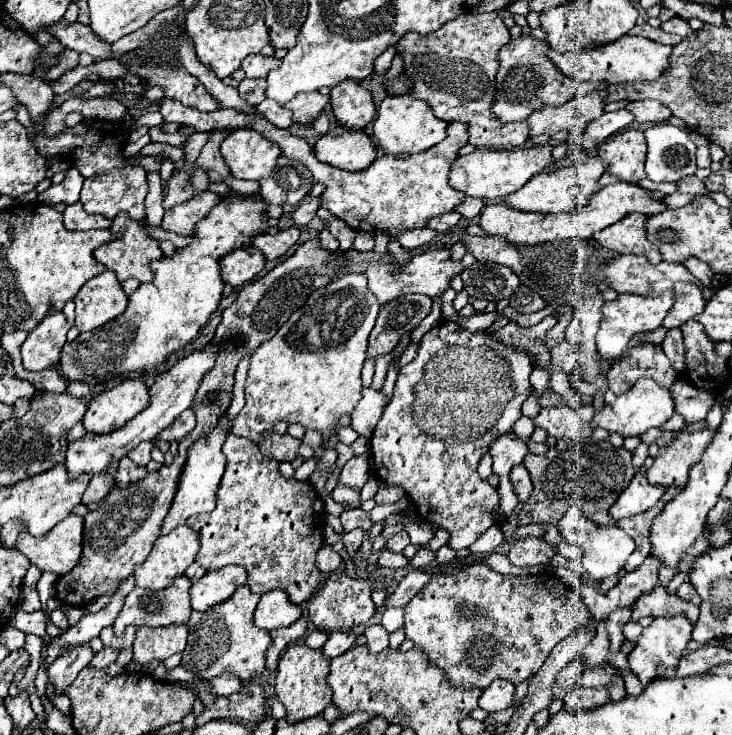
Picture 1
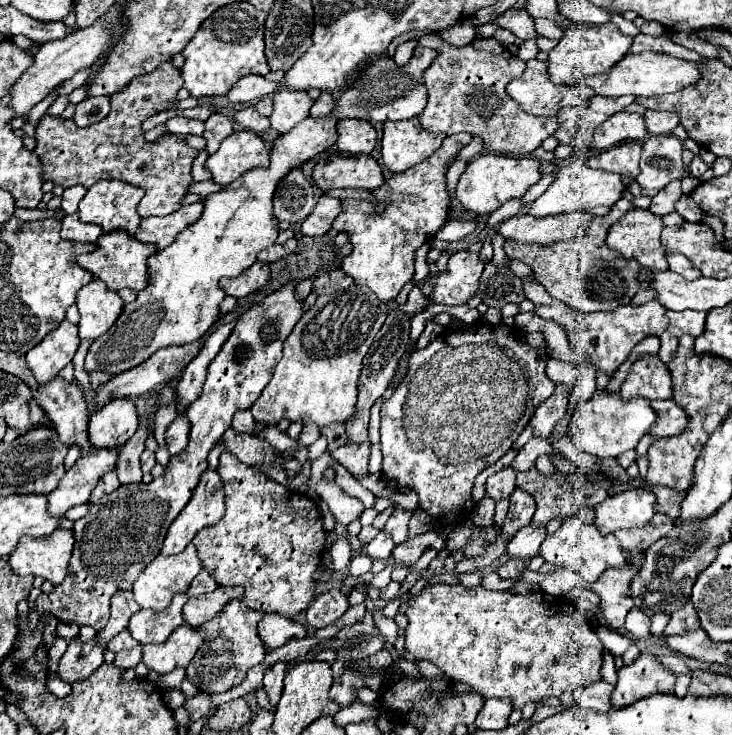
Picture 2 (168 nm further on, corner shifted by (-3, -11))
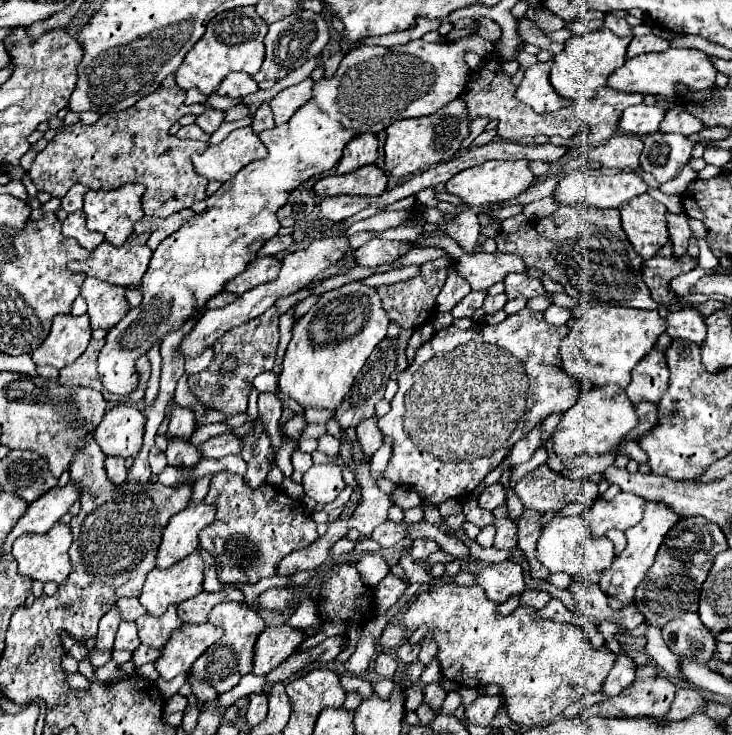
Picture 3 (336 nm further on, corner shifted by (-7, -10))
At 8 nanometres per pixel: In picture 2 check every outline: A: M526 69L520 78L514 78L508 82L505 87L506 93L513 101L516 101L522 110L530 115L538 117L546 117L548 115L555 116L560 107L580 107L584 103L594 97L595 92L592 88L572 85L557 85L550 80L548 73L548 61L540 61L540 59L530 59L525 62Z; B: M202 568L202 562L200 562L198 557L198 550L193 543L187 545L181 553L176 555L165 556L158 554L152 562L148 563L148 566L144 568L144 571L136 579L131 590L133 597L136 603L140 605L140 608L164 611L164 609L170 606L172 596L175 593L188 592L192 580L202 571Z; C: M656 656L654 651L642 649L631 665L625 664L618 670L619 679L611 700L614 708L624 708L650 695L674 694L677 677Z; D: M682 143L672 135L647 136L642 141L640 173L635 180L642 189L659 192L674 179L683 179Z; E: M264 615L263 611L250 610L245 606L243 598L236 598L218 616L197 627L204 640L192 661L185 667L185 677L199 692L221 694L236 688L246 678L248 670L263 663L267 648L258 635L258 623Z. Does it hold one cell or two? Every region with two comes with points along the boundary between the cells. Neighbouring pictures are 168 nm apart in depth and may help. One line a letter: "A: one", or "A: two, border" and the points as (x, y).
A: one
B: one
C: one
D: one
E: one

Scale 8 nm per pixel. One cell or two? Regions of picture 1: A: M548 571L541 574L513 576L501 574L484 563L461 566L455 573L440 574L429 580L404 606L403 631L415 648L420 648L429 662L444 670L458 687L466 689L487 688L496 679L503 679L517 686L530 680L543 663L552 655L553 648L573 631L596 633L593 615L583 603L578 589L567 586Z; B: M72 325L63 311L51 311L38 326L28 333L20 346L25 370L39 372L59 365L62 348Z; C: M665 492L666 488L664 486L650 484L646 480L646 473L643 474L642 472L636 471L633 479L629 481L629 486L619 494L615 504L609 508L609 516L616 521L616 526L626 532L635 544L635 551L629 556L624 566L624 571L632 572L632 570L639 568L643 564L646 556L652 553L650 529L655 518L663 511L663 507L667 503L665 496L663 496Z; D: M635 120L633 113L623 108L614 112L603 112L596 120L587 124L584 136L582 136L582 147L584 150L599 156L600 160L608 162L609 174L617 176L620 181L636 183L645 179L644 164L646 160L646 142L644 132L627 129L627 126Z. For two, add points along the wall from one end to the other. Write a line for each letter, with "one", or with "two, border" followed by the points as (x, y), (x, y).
A: one
B: one
C: two, border (663, 496), (647, 510), (634, 515), (628, 515), (616, 521)
D: two, border (626, 129), (622, 128), (607, 138), (595, 149), (594, 153)

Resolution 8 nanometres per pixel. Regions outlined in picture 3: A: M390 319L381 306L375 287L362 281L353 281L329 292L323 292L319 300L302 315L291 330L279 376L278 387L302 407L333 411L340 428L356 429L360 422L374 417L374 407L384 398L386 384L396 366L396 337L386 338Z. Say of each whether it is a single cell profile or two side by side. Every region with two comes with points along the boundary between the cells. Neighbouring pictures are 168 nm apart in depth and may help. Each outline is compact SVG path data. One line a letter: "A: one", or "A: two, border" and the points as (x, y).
A: two, border (385, 336), (365, 359), (362, 368), (353, 379), (343, 399), (333, 411)

